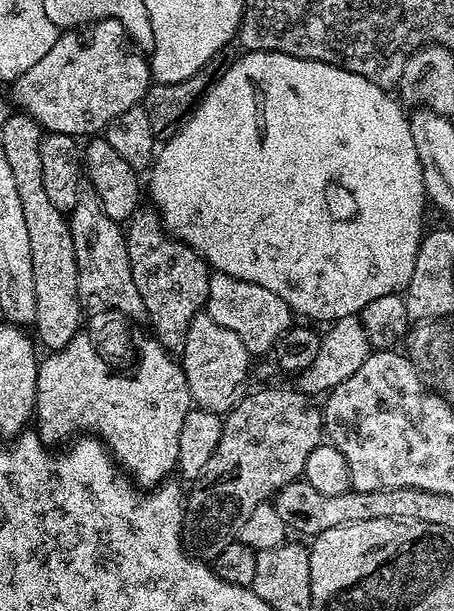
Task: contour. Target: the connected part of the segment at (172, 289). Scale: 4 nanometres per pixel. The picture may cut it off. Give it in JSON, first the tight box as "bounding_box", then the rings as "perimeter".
{"bounding_box":[126,208,210,352],"perimeter":[[[141,208],[128,219],[126,223],[126,237],[128,239],[128,255],[130,256],[130,272],[134,276],[134,285],[142,295],[142,304],[146,304],[147,325],[152,325],[151,333],[157,342],[164,345],[169,352],[183,351],[186,344],[186,332],[196,315],[207,307],[210,292],[210,267],[204,258],[194,248],[185,242],[173,238],[160,221],[160,215],[152,208]]]}

